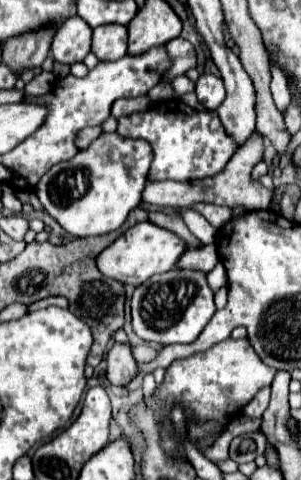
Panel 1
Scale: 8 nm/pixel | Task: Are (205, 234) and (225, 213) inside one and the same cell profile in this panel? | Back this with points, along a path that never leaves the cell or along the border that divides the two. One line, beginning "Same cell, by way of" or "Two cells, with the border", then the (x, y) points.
Two cells, with the border (187, 209), (195, 210), (195, 212), (202, 214), (217, 231)

